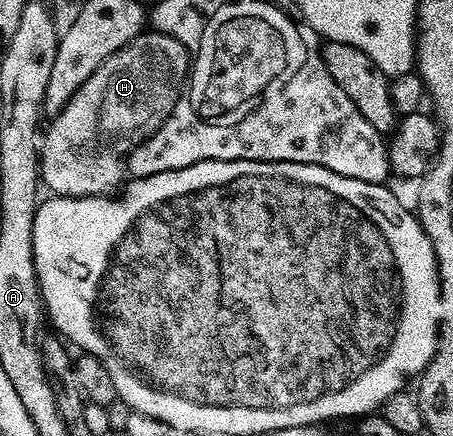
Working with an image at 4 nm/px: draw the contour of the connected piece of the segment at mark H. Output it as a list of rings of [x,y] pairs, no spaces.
[[[153,32],[143,33],[120,52],[114,53],[89,78],[73,100],[59,113],[50,133],[45,133],[40,150],[40,178],[55,197],[90,198],[115,195],[127,181],[127,161],[130,151],[140,146],[175,114],[178,101],[183,101],[184,91],[192,73],[192,54],[176,39]]]

